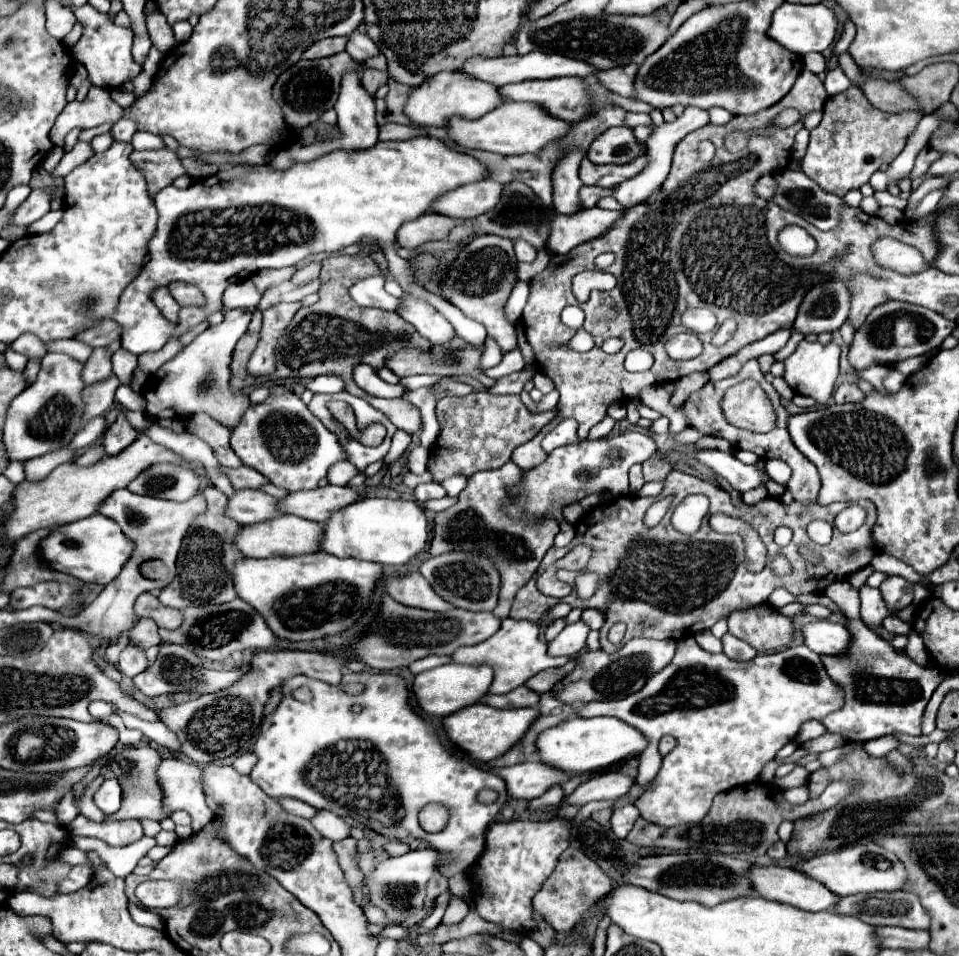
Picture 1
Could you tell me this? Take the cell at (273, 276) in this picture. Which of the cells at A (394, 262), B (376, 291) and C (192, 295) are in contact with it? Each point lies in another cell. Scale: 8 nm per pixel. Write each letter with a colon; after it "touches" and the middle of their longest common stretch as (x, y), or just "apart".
A: touches (272, 268)
B: apart
C: apart

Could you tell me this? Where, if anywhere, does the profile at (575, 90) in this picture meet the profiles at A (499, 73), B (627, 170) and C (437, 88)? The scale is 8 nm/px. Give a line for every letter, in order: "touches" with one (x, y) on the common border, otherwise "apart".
A: touches (541, 79)
B: apart
C: touches (500, 95)

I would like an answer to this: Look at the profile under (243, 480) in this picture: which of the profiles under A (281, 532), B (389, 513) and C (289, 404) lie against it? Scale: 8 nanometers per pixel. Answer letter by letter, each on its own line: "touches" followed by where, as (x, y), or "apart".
A: apart
B: apart
C: touches (257, 471)

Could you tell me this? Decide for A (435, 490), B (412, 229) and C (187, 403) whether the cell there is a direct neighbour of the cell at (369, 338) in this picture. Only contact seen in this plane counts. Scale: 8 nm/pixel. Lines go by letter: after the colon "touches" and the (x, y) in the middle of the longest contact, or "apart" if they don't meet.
A: apart
B: apart
C: touches (230, 368)

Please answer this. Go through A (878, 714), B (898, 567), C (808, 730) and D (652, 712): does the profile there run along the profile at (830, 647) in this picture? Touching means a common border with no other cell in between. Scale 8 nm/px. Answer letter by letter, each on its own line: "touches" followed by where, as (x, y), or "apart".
A: touches (847, 645)
B: apart
C: apart
D: touches (812, 650)

